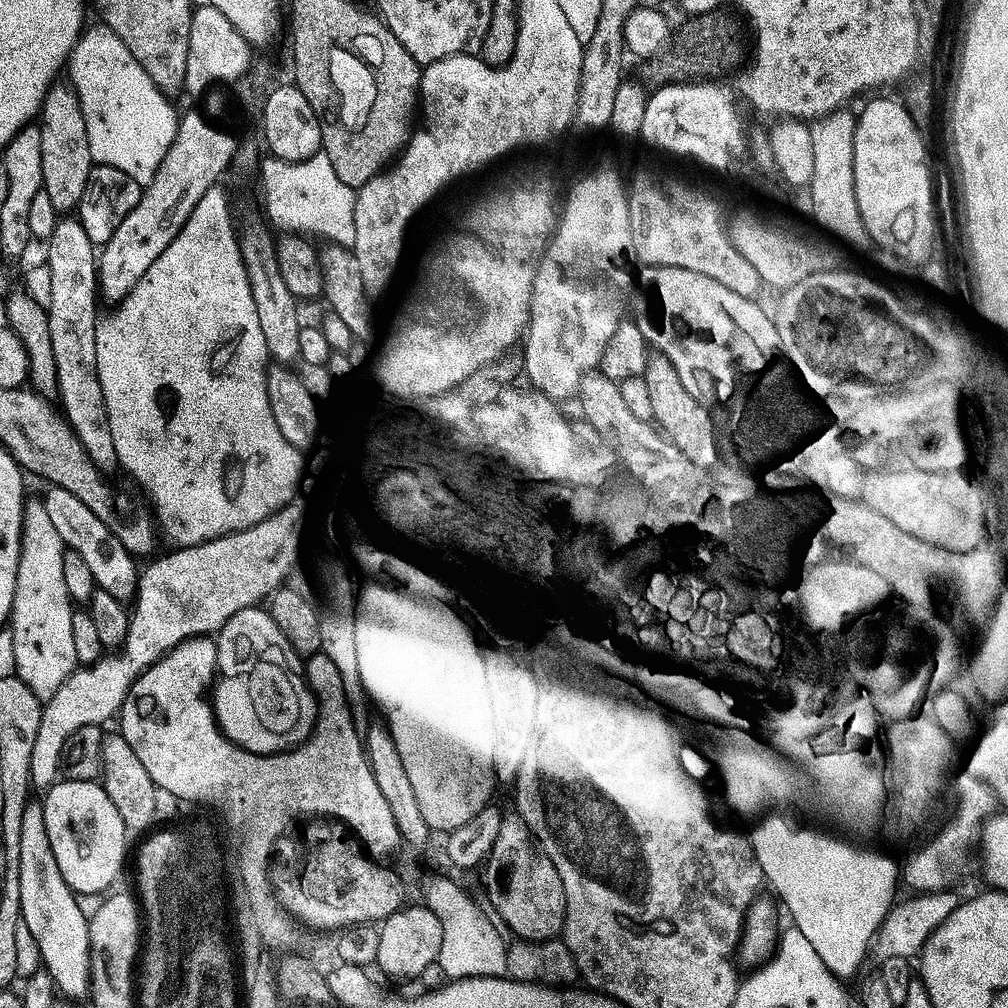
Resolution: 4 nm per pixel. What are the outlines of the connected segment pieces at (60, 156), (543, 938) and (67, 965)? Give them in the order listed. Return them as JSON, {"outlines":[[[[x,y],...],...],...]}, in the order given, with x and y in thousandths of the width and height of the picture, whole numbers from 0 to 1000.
{"outlines":[[[[58,83],[49,91],[41,108],[40,132],[44,188],[48,190],[57,212],[65,214],[78,207],[89,173],[95,165],[89,151],[88,130],[85,129],[79,99],[70,86]]],[[[515,808],[500,810],[494,835],[484,851],[483,865],[484,893],[492,900],[495,916],[505,926],[508,924],[513,934],[542,937],[559,926],[563,914],[563,892],[558,871]]],[[[29,797],[22,812],[22,851],[20,852],[20,907],[22,916],[30,921],[43,952],[43,963],[52,968],[55,979],[79,992],[91,979],[91,939],[88,910],[79,902],[76,886],[62,871],[58,853],[54,851],[50,829],[46,827],[46,808],[43,797]]]]}

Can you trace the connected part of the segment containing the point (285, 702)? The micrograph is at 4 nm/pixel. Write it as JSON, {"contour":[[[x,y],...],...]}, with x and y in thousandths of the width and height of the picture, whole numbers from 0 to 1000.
{"contour":[[[255,658],[249,663],[249,665],[247,665],[247,667],[242,668],[242,670],[222,671],[219,676],[219,679],[216,680],[217,678],[215,678],[212,683],[212,705],[214,708],[214,717],[218,719],[218,725],[221,726],[230,737],[235,738],[238,742],[242,742],[254,750],[272,750],[293,743],[310,729],[310,724],[313,721],[313,708],[315,705],[313,691],[310,689],[310,685],[306,682],[305,678],[298,677],[298,679],[293,679],[293,677],[290,676],[276,660]]]}

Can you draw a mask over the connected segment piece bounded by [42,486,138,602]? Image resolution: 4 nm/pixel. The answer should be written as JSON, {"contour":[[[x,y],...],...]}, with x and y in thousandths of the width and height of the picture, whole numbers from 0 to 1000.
{"contour":[[[55,482],[47,486],[49,488],[42,493],[42,499],[46,510],[50,510],[50,518],[54,518],[54,524],[58,526],[64,545],[75,547],[86,562],[89,562],[96,584],[106,587],[117,596],[130,596],[137,582],[136,553],[127,548],[115,529],[101,518],[101,514],[97,514],[97,510],[93,510],[93,506],[85,502],[85,498],[73,494],[69,486],[62,486]]]}

